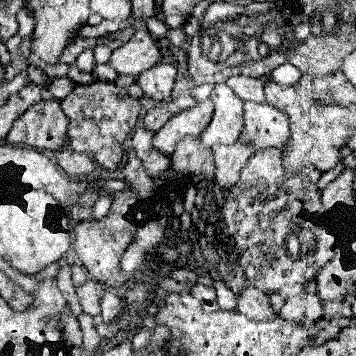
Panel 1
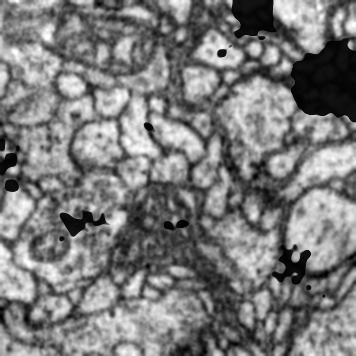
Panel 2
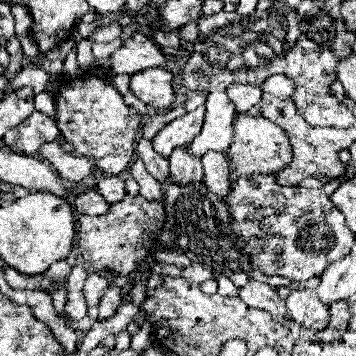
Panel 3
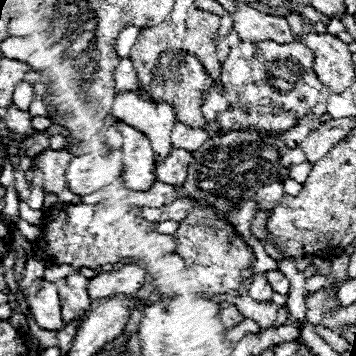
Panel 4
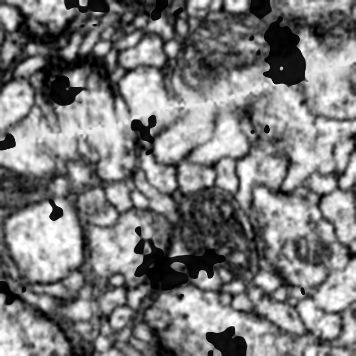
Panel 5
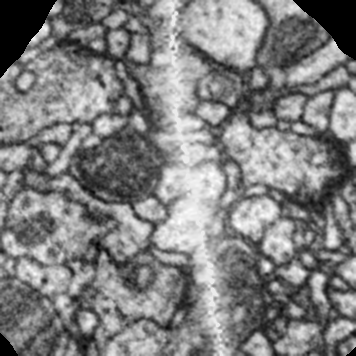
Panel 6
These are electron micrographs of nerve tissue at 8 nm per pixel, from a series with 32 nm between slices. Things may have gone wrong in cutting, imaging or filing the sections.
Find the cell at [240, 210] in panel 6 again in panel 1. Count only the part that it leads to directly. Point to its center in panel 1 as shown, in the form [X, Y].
[157, 82]

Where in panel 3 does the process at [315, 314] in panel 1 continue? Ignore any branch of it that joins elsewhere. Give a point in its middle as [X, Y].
[304, 307]

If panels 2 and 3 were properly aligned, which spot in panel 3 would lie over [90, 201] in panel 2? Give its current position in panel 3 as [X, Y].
[269, 202]

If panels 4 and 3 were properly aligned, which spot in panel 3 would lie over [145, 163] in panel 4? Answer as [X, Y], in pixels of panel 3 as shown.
[178, 141]

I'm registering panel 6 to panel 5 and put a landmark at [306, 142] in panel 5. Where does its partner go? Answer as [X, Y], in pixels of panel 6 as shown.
[120, 297]

